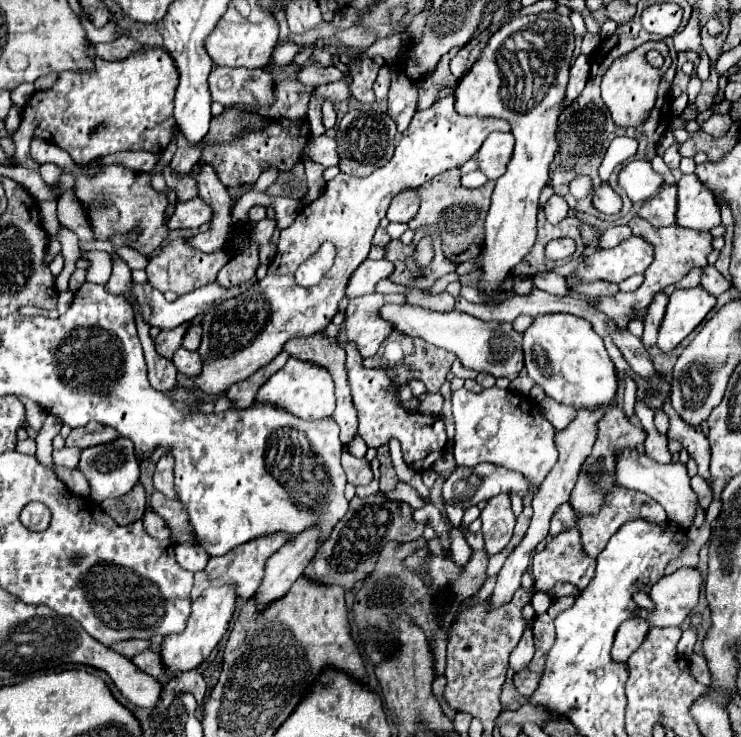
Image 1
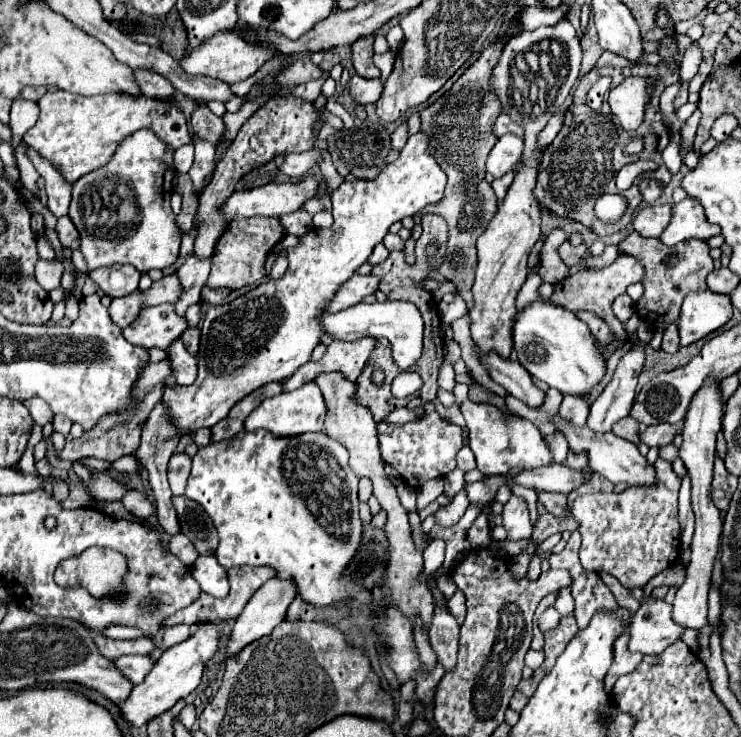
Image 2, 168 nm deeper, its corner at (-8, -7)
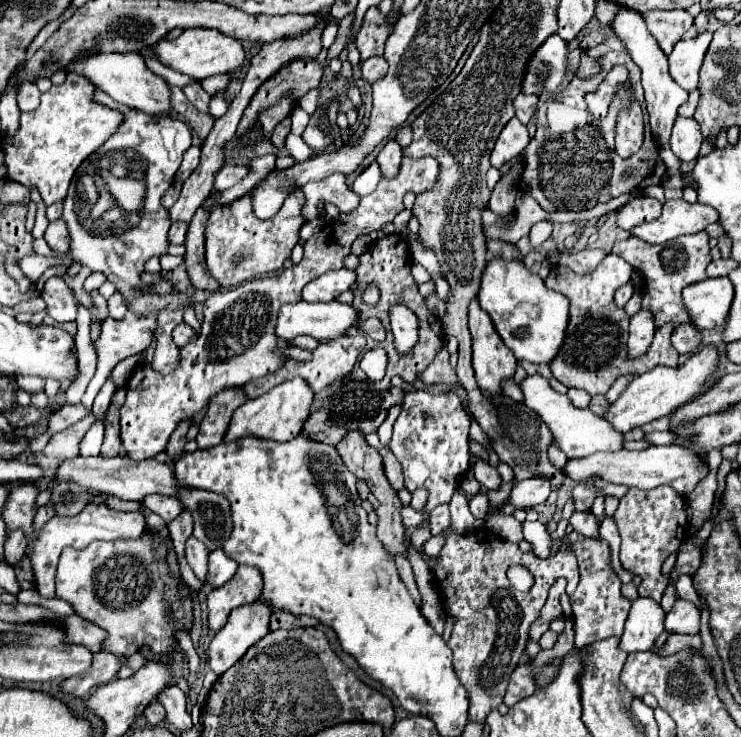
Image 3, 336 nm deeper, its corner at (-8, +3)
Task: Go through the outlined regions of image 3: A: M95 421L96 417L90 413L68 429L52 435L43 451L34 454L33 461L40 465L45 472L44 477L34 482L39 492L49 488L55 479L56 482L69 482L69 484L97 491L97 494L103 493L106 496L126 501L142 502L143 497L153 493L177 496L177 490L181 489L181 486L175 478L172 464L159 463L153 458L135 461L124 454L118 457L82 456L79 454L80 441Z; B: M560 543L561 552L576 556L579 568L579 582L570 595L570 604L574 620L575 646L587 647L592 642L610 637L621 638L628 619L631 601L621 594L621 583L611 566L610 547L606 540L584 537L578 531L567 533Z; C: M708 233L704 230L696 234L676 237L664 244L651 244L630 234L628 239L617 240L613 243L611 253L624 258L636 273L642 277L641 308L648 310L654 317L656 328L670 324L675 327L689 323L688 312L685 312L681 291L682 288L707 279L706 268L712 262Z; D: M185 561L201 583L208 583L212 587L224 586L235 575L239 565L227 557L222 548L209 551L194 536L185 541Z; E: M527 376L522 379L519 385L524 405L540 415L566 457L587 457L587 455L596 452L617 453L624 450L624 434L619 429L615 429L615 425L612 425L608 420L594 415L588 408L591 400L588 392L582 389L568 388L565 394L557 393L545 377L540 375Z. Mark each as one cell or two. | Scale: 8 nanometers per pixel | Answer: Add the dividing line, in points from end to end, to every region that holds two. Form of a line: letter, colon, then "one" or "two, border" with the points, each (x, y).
A: two, border (79, 454), (62, 460), (52, 473), (54, 478)
B: one
C: one
D: two, border (209, 551), (206, 572), (204, 574), (205, 582)
E: two, border (565, 393), (575, 406), (587, 408)

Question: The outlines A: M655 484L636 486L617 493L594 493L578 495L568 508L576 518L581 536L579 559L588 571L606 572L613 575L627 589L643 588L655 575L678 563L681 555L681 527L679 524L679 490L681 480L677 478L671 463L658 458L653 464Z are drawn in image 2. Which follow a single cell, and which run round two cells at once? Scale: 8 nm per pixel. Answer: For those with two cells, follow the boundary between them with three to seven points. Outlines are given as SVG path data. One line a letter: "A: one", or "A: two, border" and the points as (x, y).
A: one

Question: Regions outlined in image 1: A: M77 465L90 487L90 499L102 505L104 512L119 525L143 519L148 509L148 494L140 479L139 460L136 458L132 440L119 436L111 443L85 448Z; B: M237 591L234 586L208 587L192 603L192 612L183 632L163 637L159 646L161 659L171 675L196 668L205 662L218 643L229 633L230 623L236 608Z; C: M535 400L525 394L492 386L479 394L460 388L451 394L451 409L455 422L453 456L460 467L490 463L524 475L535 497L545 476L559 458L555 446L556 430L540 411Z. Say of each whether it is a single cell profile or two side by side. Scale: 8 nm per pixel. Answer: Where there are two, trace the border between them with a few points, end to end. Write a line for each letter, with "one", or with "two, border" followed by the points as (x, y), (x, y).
A: two, border (138, 480), (123, 495), (107, 499), (100, 504)
B: one
C: one

